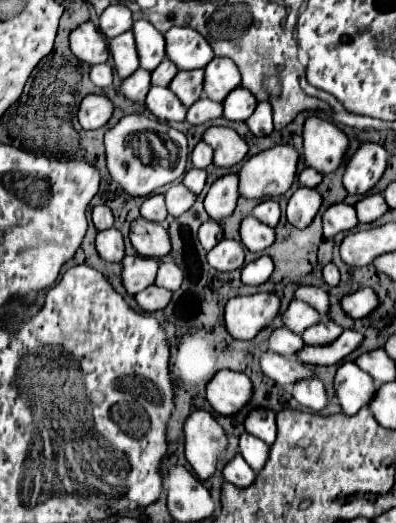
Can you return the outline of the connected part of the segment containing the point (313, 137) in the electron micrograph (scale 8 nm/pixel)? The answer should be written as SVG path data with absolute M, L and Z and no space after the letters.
M309 116L303 126L303 160L309 168L331 174L339 168L349 146L347 136L331 122Z

